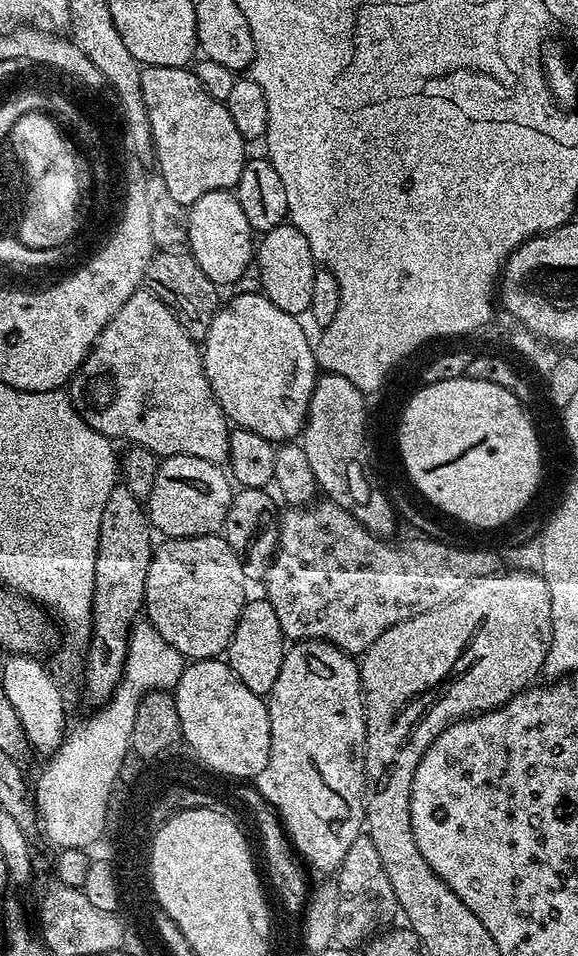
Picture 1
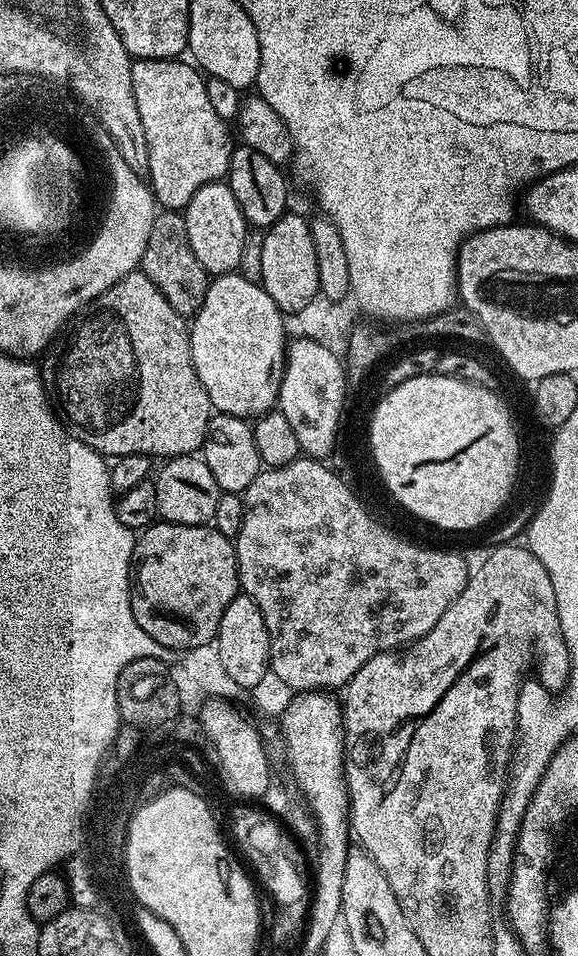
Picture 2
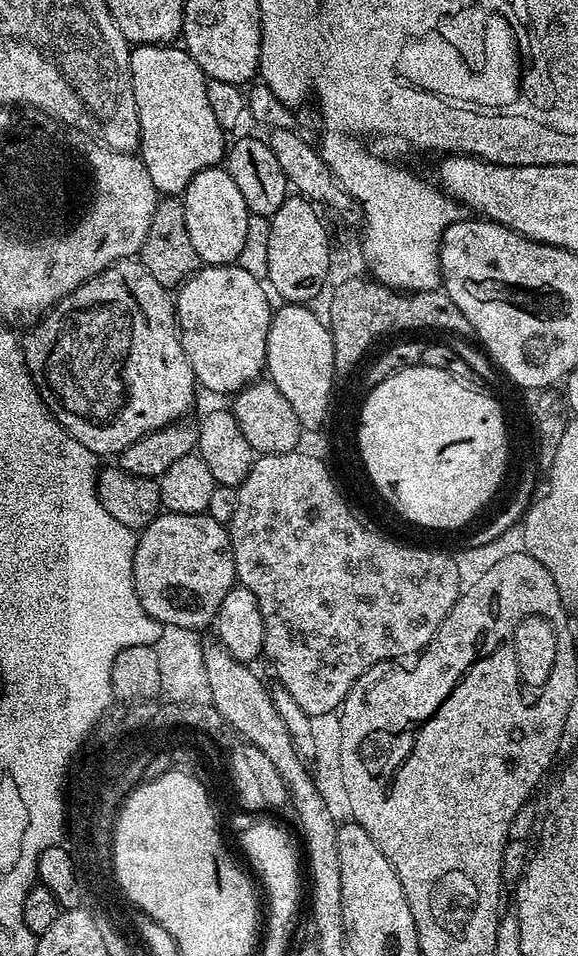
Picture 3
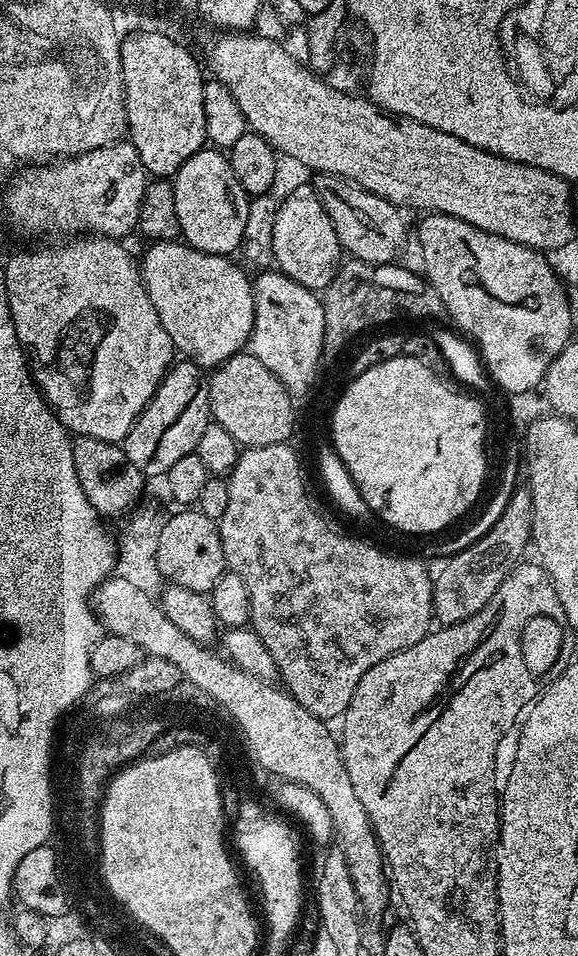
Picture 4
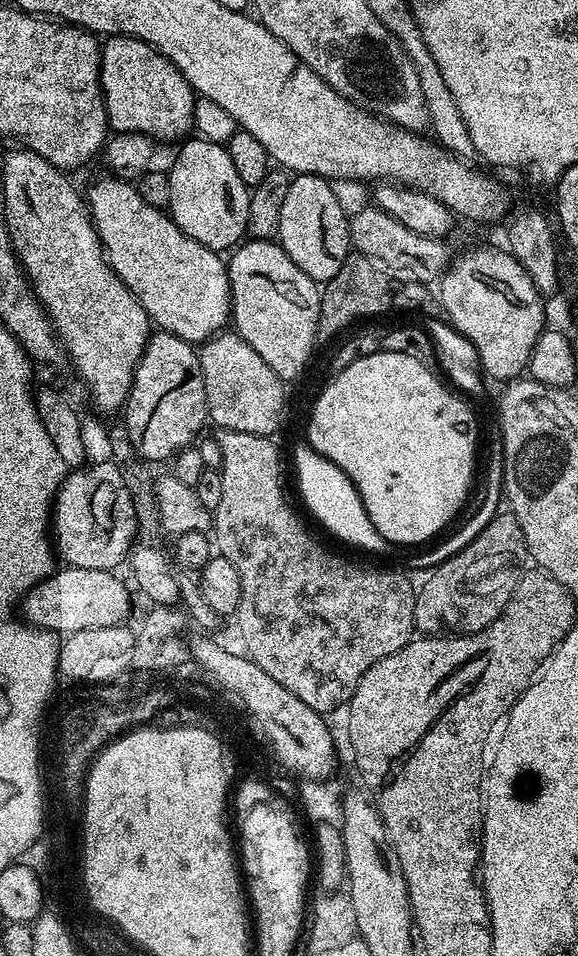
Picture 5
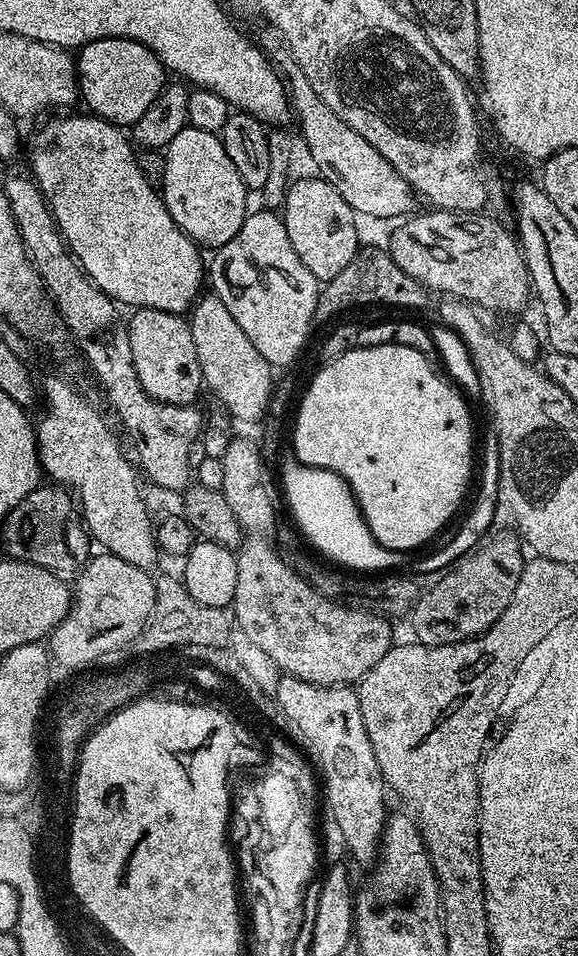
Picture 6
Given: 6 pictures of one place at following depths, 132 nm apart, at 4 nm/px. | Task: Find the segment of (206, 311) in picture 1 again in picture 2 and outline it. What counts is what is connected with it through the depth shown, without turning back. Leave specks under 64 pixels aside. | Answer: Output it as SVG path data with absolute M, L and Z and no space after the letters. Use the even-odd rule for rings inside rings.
M176 210L157 211L154 226L150 226L150 238L146 242L146 250L140 259L140 268L162 290L166 302L174 306L178 315L191 318L202 306L206 298L206 290L210 283L210 273L194 258L194 250L190 250L190 238L186 234L186 222L183 215Z

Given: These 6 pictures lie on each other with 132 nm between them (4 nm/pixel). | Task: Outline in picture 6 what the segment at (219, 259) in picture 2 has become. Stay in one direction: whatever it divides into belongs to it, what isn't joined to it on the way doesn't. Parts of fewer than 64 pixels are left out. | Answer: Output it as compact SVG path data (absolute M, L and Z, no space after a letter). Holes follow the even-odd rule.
M185 126L181 132L174 134L163 153L162 195L172 221L205 249L215 250L230 242L230 238L238 234L249 211L250 192L238 170L234 170L234 162L230 162L230 154L226 154L223 139L217 133Z

